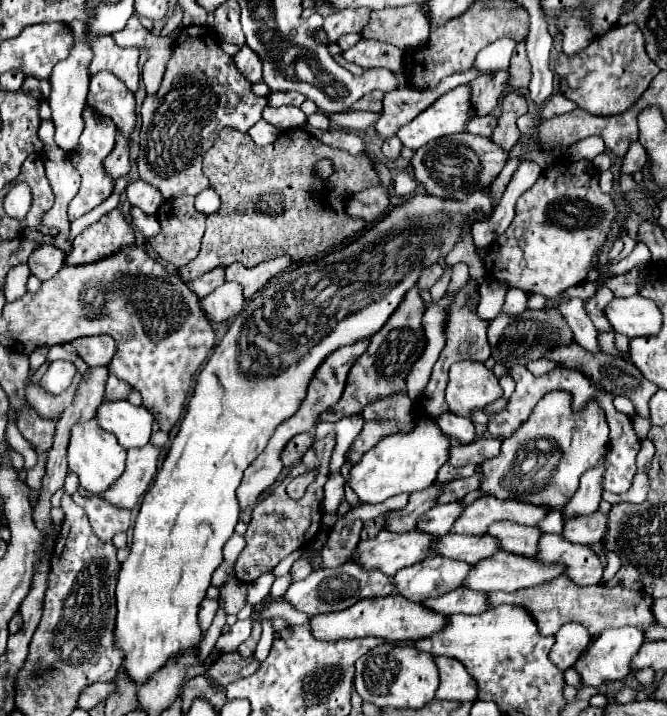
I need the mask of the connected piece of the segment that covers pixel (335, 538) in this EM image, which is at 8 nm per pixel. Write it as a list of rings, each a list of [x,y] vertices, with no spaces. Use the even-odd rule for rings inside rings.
[[[339,516],[335,528],[329,534],[329,540],[321,552],[321,568],[337,568],[343,562],[347,562],[349,552],[355,550],[359,542],[363,522],[361,520],[351,520],[347,516]]]

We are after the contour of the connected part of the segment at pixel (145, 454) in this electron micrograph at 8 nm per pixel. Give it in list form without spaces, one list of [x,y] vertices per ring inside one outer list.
[[[151,444],[137,450],[129,450],[127,468],[121,474],[121,478],[117,478],[117,482],[113,482],[113,486],[103,494],[91,494],[91,496],[103,498],[111,506],[131,510],[149,488],[157,472],[157,458],[159,458],[159,448]]]

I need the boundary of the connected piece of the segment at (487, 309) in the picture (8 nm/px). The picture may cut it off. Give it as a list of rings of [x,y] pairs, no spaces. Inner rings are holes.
[[[485,280],[479,286],[479,294],[481,294],[481,302],[477,306],[477,316],[485,322],[491,322],[495,316],[501,314],[501,306],[503,306],[503,298],[505,298],[507,288],[497,284],[497,282],[489,282]]]

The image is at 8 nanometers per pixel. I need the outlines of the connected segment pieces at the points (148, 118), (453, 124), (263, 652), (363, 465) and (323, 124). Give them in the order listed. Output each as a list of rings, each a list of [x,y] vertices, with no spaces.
[[[211,30],[211,38],[205,34],[191,32],[185,36],[183,32],[175,40],[175,54],[167,64],[163,82],[155,94],[147,94],[141,104],[141,152],[137,158],[139,178],[153,188],[157,188],[163,198],[175,196],[195,196],[201,190],[209,188],[207,178],[201,172],[201,158],[213,146],[219,132],[225,128],[235,128],[247,132],[257,120],[261,120],[261,110],[267,104],[267,98],[255,96],[251,92],[251,84],[237,70],[231,56],[219,50],[215,42],[215,32]]]
[[[459,86],[443,94],[433,106],[413,118],[413,122],[401,126],[395,136],[399,136],[405,148],[417,150],[435,138],[463,132],[471,118],[473,108],[469,102],[469,86]]]
[[[261,620],[261,624],[263,624],[263,634],[261,634],[261,640],[259,640],[257,652],[255,652],[255,660],[257,660],[257,662],[263,662],[263,660],[267,658],[267,654],[269,654],[269,650],[271,650],[273,632],[275,632],[269,620]]]
[[[431,420],[419,424],[417,430],[409,434],[393,434],[385,436],[377,446],[363,454],[359,464],[355,464],[349,472],[349,486],[359,496],[361,502],[377,504],[385,502],[397,494],[411,494],[417,490],[425,490],[435,482],[437,470],[449,458],[449,440],[439,430],[439,426]]]
[[[320,111],[308,115],[307,121],[311,126],[315,128],[319,128],[322,130],[329,130],[330,128],[329,119]]]

